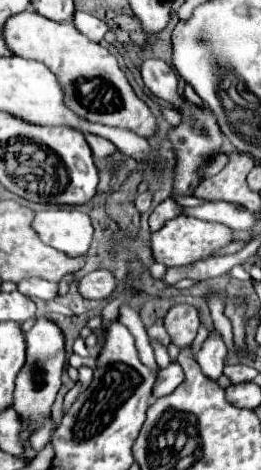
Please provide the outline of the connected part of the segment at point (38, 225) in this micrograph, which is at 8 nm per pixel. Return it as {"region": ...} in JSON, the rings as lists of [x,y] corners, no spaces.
{"region":[[[40,210],[34,212],[34,232],[52,248],[70,256],[84,256],[92,242],[92,224],[88,214],[78,210]]]}

